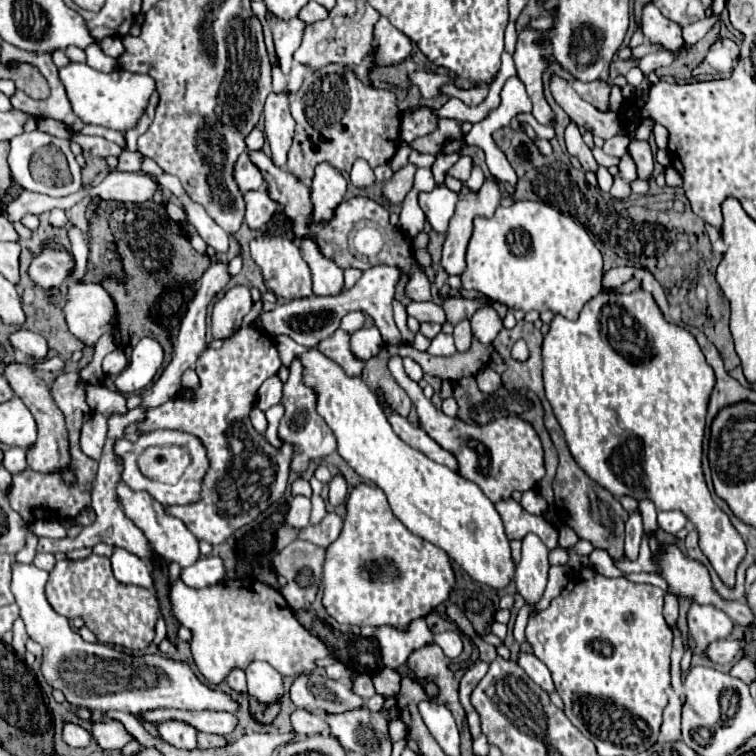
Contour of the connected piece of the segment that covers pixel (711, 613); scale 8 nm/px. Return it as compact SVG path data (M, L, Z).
M692 604L688 610L688 628L700 650L704 650L712 640L728 638L734 622L714 606Z

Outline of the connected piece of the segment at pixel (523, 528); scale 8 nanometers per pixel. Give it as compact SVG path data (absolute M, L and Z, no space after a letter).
M508 498L508 500L500 500L494 504L498 514L504 520L504 528L506 528L506 536L508 540L518 538L522 540L528 532L534 532L540 536L540 540L548 546L548 548L556 548L558 546L558 530L546 522L544 516L534 516L530 512L526 512L516 500Z

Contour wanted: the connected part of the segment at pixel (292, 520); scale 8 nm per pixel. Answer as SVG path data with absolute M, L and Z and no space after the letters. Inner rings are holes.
M294 496L290 502L290 508L286 512L286 520L288 526L300 530L304 526L310 524L310 498L306 496Z

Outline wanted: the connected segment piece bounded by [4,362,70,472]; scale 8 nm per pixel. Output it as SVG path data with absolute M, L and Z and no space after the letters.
M16 362L4 364L4 376L6 376L10 388L14 390L14 394L18 398L22 398L22 402L28 406L28 410L32 412L36 426L38 426L36 442L26 450L28 466L32 470L42 470L42 472L66 466L70 456L68 456L68 438L66 438L64 418L62 418L62 412L58 410L58 406L54 404L54 400L50 396L50 388L46 386L46 382L28 364L16 364Z

